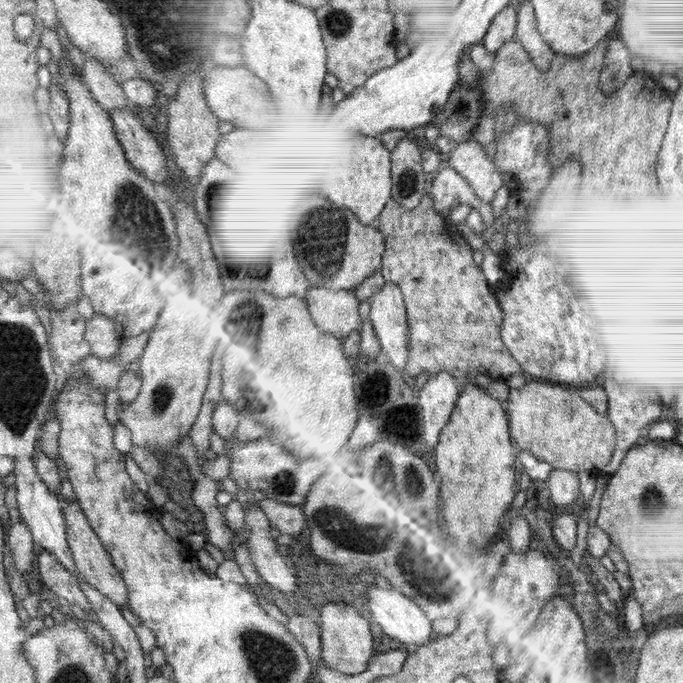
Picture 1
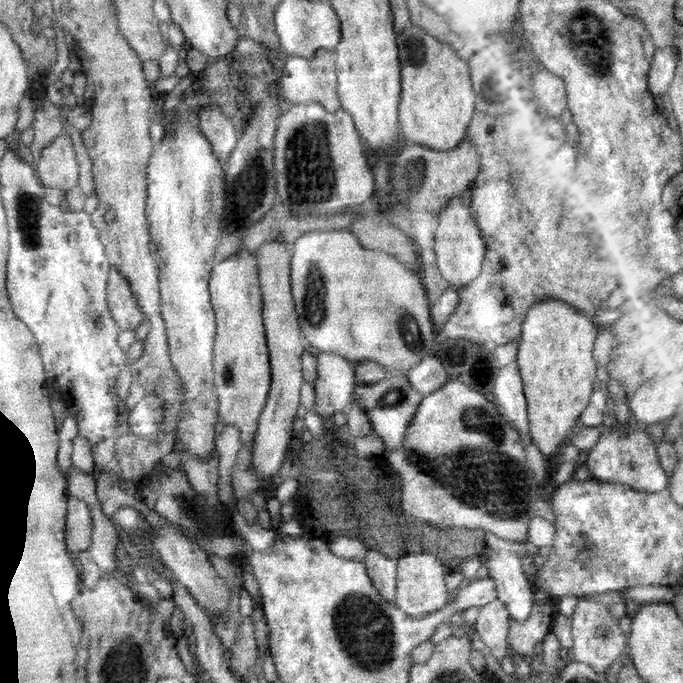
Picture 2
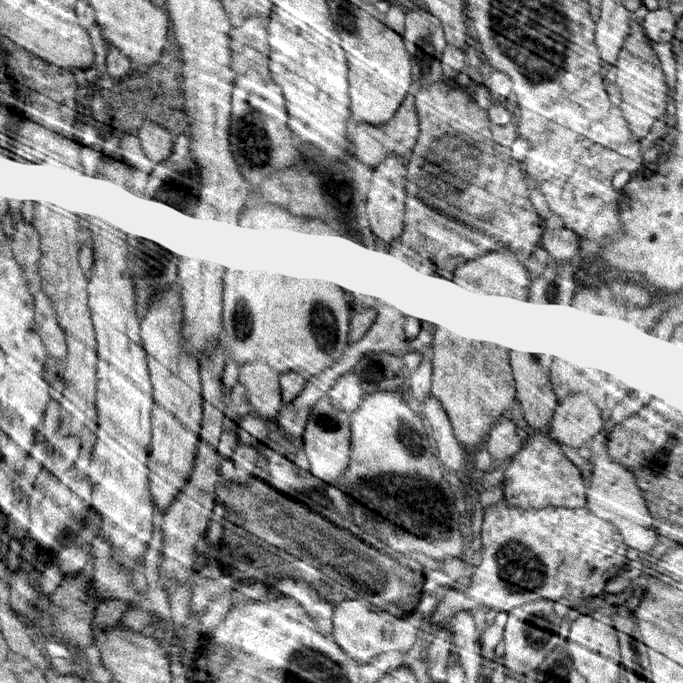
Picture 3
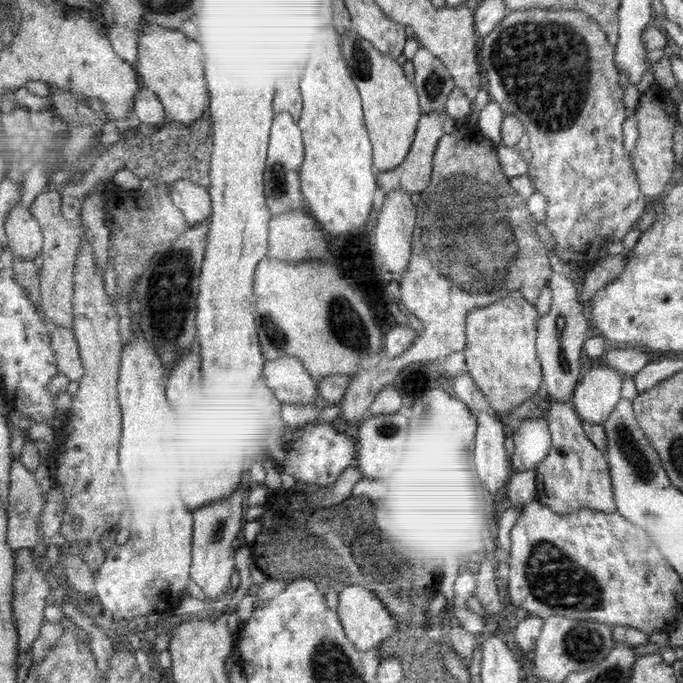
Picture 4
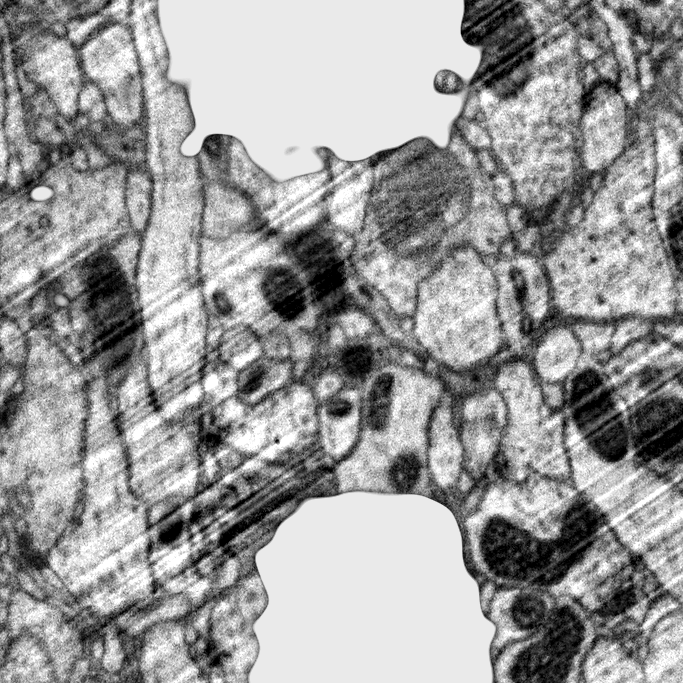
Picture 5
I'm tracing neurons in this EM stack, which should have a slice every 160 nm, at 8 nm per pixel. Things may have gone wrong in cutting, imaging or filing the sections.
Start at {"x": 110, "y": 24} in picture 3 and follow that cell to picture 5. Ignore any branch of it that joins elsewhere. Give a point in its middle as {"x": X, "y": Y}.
{"x": 110, "y": 59}

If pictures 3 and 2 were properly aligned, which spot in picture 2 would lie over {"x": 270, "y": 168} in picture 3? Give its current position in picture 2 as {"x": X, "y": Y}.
{"x": 327, "y": 191}

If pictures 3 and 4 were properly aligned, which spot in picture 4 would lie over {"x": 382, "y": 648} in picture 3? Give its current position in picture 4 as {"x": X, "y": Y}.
{"x": 391, "y": 632}

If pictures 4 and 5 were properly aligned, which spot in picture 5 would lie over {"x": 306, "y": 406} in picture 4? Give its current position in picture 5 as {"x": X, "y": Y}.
{"x": 258, "y": 379}

